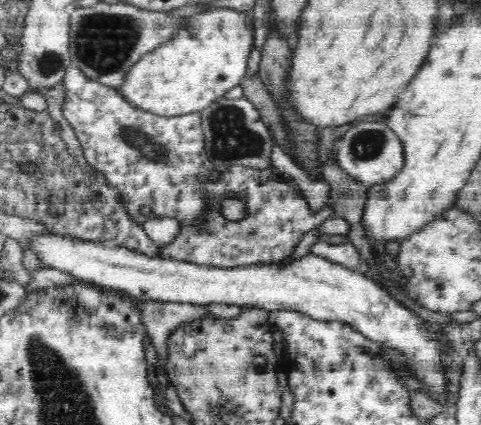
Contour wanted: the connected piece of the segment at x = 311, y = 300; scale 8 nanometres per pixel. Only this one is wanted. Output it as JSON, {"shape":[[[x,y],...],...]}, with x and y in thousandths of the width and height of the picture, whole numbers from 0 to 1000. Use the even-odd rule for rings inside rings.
{"shape":[[[110,555],[73,560],[64,581],[77,591],[81,609],[102,621],[102,631],[148,645],[164,659],[195,664],[204,673],[258,682],[287,706],[337,706],[339,711],[395,711],[397,715],[472,715],[497,718],[503,725],[534,720],[563,734],[570,727],[609,729],[634,736],[655,753],[709,755],[721,760],[736,779],[759,791],[769,805],[792,809],[813,819],[825,819],[844,840],[852,875],[865,878],[863,889],[879,901],[879,911],[900,934],[913,934],[919,946],[931,939],[927,918],[931,899],[925,889],[921,845],[927,824],[938,816],[936,805],[917,784],[917,772],[904,762],[888,760],[861,736],[823,708],[775,656],[763,652],[738,633],[721,631],[713,621],[701,621],[678,607],[640,595],[636,602],[597,619],[590,609],[584,619],[561,624],[534,624],[522,628],[459,631],[414,626],[405,619],[380,619],[335,602],[312,602],[260,584],[243,581],[233,572],[173,572],[143,562],[123,562]]]}

